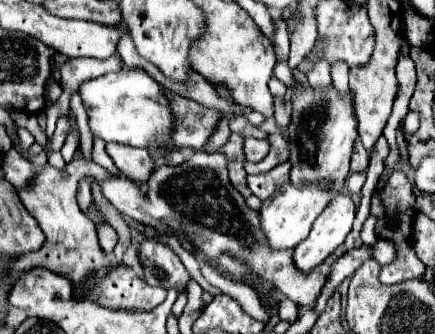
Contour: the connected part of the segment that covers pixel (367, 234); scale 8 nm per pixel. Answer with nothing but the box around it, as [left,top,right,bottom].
[361,217,377,245]

